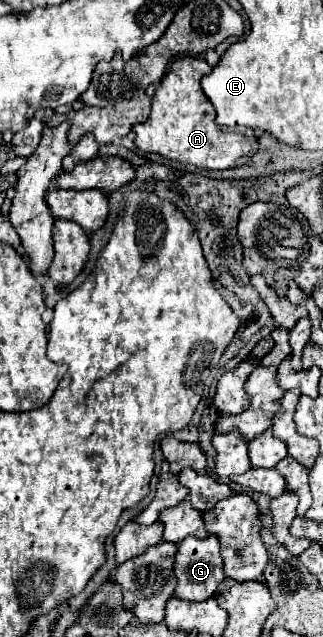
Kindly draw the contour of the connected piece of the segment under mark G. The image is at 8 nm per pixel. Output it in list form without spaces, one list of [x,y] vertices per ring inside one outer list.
[[[210,535],[206,539],[196,539],[196,537],[186,537],[182,543],[178,543],[178,555],[174,563],[174,571],[178,577],[178,587],[176,587],[176,597],[188,599],[188,601],[206,601],[208,597],[214,595],[218,585],[222,583],[224,567],[222,567],[222,557],[220,557],[220,541],[218,537]]]

